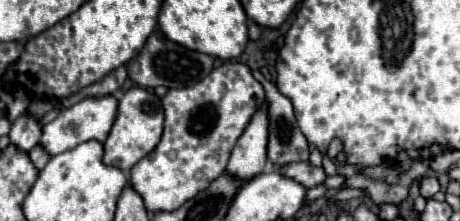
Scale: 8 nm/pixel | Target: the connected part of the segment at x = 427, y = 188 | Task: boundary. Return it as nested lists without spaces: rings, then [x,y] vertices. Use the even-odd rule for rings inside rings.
[[[425,176],[421,182],[419,182],[419,192],[423,198],[431,198],[433,194],[439,192],[439,180],[435,176]]]

